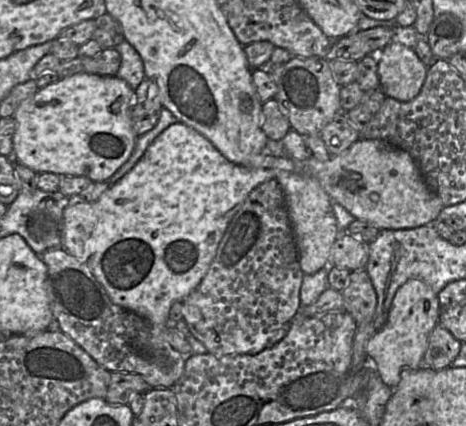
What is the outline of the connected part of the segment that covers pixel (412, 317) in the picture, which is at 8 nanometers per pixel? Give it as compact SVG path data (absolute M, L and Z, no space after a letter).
M410 279L397 290L386 324L366 345L366 353L386 385L394 389L401 380L402 371L420 369L419 363L427 349L429 336L438 321L438 295L427 283Z

